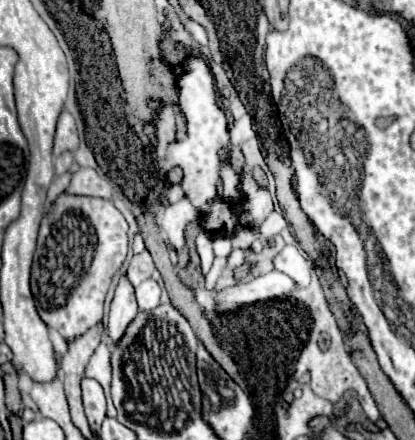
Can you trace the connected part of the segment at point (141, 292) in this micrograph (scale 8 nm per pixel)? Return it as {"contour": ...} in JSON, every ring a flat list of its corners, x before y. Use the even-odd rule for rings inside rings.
{"contour":[[152,278,144,280,136,288,136,302,138,302,140,312,154,310,160,304,160,286,158,286,158,282,154,282]]}

